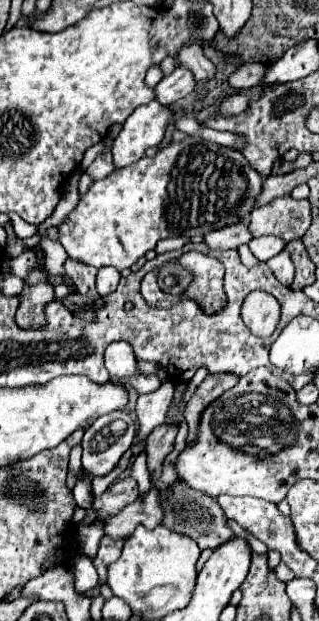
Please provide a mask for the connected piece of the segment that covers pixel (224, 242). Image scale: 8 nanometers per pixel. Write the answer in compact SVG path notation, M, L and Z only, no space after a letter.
M237 222L233 226L225 226L221 230L213 230L209 234L205 234L205 244L211 250L229 250L229 248L237 248L241 244L247 244L253 238L253 234L249 232L245 222Z

